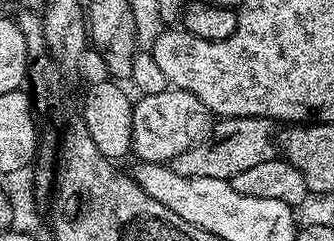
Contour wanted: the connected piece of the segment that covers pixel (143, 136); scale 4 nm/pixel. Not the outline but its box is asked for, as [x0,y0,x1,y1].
[133,87,215,164]

